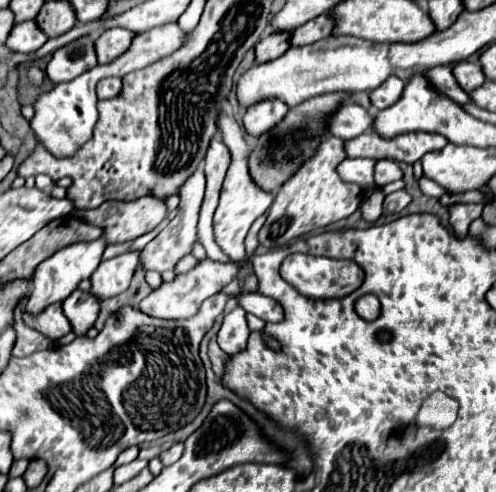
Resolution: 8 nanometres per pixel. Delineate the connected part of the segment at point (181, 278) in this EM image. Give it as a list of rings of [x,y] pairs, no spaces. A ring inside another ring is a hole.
[[[209,257],[201,259],[191,271],[187,273],[179,273],[175,275],[173,281],[163,281],[161,287],[157,287],[155,291],[151,291],[141,303],[139,303],[139,309],[151,317],[159,317],[159,319],[189,319],[193,315],[197,315],[201,303],[219,293],[225,285],[229,285],[239,269],[245,265],[247,261],[237,261],[237,263],[221,263],[221,261],[213,261]]]

